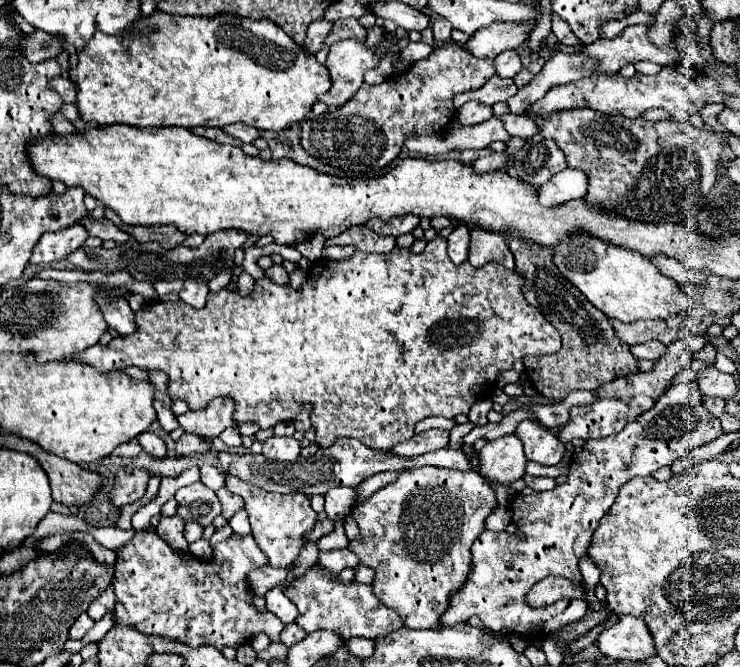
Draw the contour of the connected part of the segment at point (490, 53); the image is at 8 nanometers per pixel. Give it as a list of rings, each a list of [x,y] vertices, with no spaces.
[[[495,22],[491,26],[477,30],[477,34],[473,34],[467,40],[465,48],[477,58],[493,60],[497,54],[501,54],[505,50],[515,50],[517,46],[521,46],[531,32],[533,32],[531,24],[517,26],[517,24]]]

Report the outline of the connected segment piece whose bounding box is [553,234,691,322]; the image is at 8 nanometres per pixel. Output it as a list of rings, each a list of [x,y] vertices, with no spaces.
[[[573,234],[569,242],[559,242],[557,248],[553,248],[553,264],[595,308],[601,308],[607,318],[617,318],[621,322],[667,318],[691,306],[691,298],[681,286],[665,278],[647,258],[621,246],[599,242],[599,238],[589,238],[587,234]]]

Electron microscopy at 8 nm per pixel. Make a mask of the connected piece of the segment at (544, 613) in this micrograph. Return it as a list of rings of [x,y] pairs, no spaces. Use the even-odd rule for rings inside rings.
[[[679,382],[673,384],[651,410],[641,414],[635,422],[629,422],[619,434],[587,440],[583,452],[571,458],[569,480],[565,484],[553,488],[551,492],[515,496],[511,504],[513,522],[525,534],[523,540],[515,536],[479,536],[473,542],[473,568],[469,572],[469,580],[463,590],[451,598],[441,624],[451,626],[457,622],[467,622],[471,616],[479,616],[491,630],[535,640],[539,636],[545,638],[549,632],[565,624],[581,620],[587,612],[587,604],[583,600],[559,600],[544,608],[534,609],[527,604],[525,596],[535,582],[549,574],[583,582],[579,560],[587,554],[591,536],[601,518],[613,506],[623,482],[629,482],[635,476],[651,476],[655,470],[671,466],[689,450],[713,442],[721,434],[723,430],[719,418],[705,410],[697,382]]]

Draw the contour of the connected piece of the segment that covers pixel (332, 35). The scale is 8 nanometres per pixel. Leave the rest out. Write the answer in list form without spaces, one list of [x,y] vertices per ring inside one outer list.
[[[343,18],[343,20],[333,22],[333,28],[331,28],[325,44],[335,44],[335,42],[347,40],[347,38],[355,38],[355,40],[367,38],[367,30],[359,24],[357,18]]]

